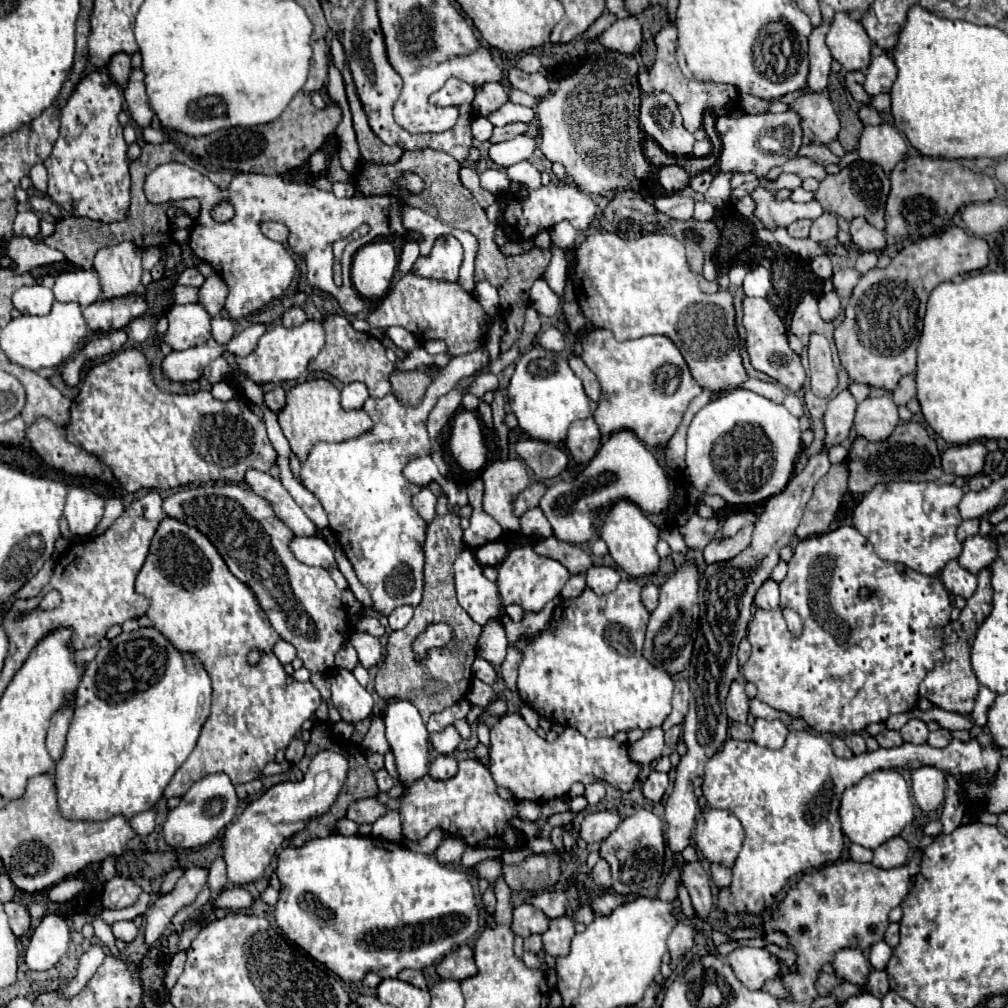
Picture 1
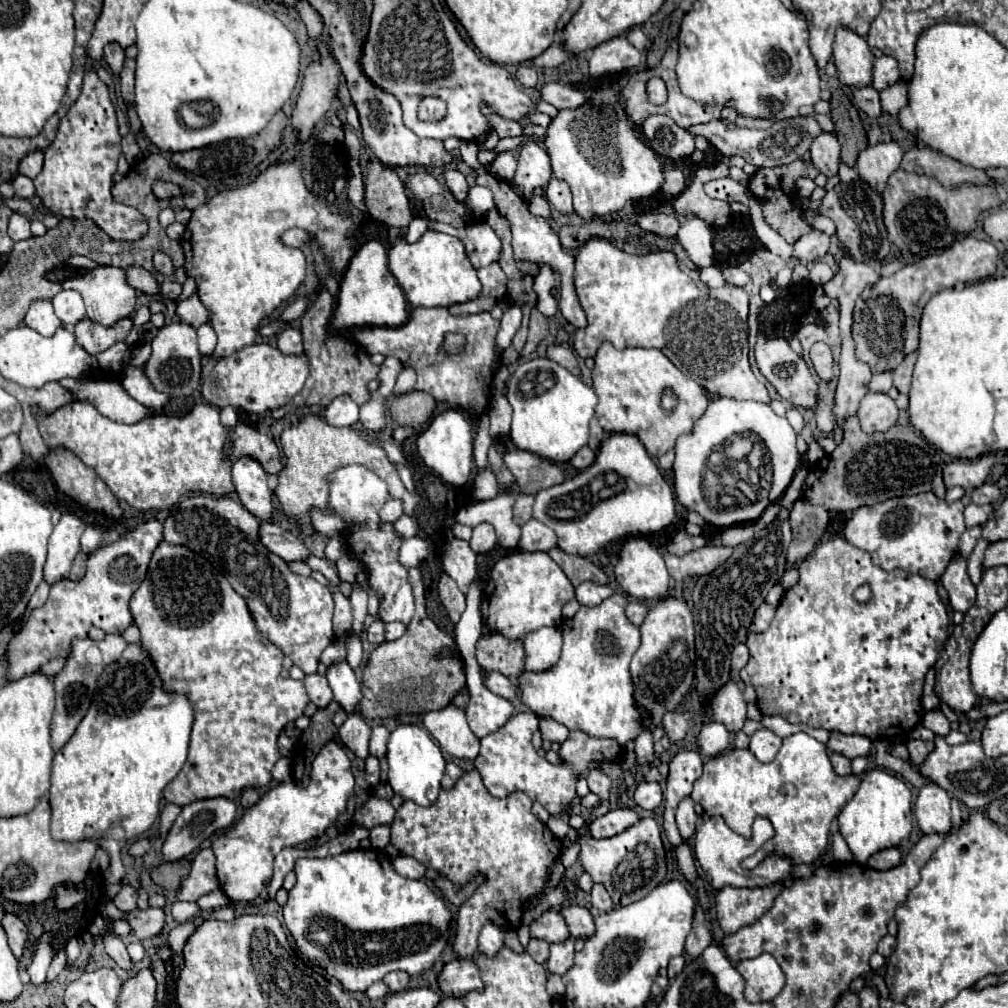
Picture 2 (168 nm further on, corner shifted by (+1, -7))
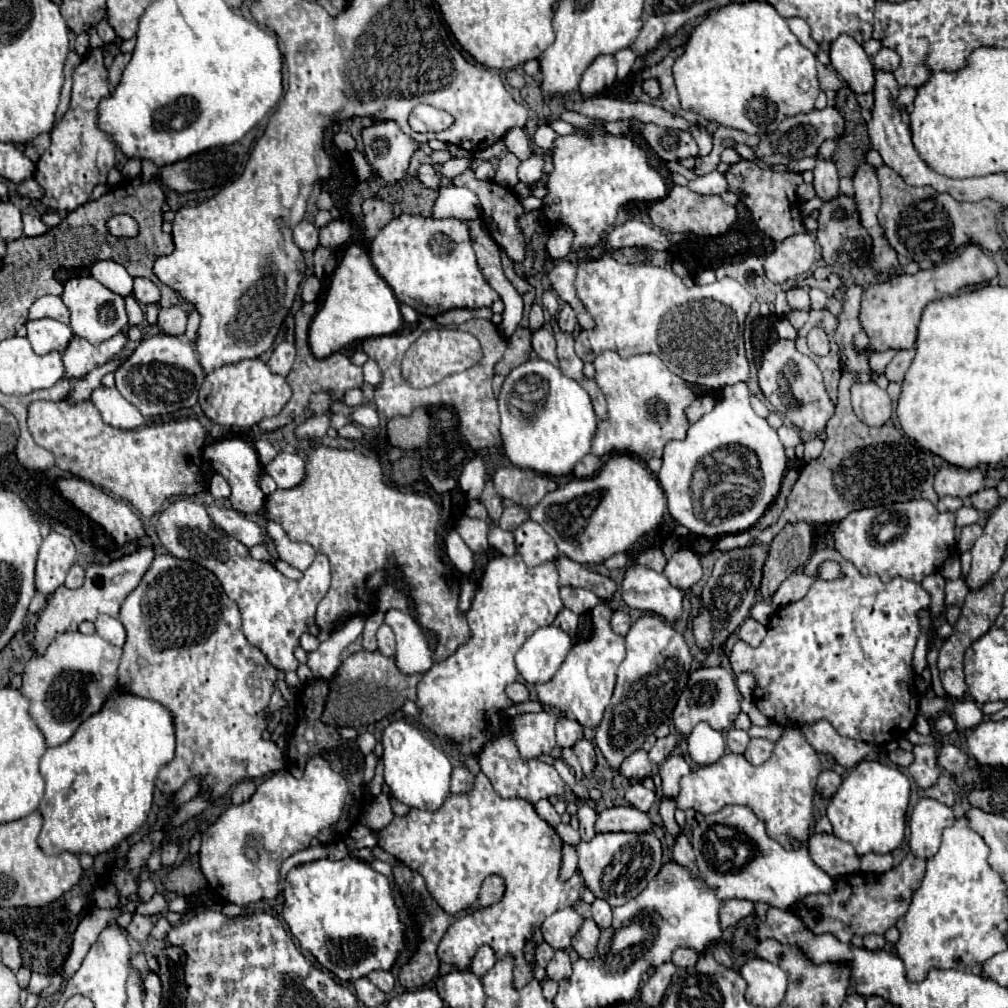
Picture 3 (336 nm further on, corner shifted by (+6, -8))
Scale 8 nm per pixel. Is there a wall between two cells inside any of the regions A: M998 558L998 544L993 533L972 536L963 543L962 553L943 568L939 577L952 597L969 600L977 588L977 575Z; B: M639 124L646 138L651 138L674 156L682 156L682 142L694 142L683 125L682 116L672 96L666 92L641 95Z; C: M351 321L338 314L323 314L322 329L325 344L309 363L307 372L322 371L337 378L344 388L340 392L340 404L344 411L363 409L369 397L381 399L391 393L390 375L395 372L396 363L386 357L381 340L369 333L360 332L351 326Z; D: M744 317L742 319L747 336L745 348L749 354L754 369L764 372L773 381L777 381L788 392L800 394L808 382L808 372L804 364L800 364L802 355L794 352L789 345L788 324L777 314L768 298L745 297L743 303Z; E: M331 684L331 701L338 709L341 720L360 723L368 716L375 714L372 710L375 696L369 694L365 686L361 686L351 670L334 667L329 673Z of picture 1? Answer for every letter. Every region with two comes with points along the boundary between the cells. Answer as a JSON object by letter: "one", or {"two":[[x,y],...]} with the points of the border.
{"A":{"two":[[957,558],[957,561],[964,568],[976,575]]},"B":"one","C":{"two":[[345,385],[352,381],[360,381],[367,388],[369,396]]},"D":"one","E":"one"}

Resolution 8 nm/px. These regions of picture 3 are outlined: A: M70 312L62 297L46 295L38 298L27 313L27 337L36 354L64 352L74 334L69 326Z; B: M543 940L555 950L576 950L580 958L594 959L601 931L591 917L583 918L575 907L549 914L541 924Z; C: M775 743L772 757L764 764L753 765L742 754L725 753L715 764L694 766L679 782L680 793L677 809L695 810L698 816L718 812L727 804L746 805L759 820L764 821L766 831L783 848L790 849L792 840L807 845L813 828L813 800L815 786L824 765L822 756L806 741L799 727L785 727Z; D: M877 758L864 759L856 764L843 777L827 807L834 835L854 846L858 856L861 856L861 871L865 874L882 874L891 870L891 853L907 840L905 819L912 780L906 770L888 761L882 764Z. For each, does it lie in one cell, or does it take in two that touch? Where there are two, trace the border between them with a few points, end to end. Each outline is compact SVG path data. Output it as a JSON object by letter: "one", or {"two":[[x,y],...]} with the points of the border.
{"A":{"two":[[27,321],[42,317],[52,317],[68,324]]},"B":{"two":[[584,919],[570,940],[571,948]]},"C":"one","D":{"two":[[890,853],[870,852],[861,856]]}}

